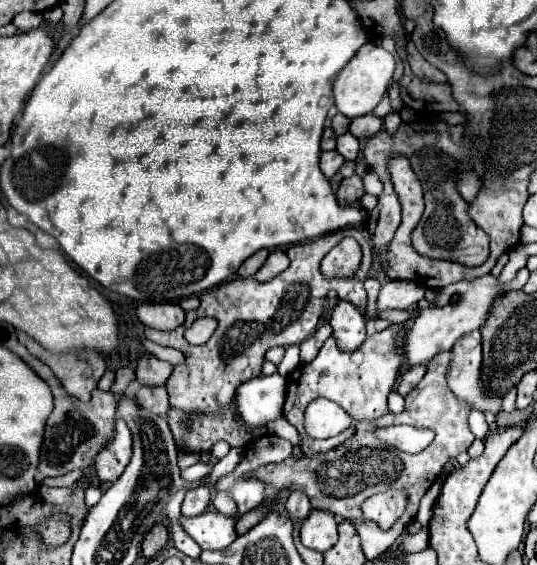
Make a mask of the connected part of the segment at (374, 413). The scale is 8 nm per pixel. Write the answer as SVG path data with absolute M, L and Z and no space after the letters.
M392 324L388 326L384 332L378 332L370 338L364 340L364 344L352 352L342 352L336 344L336 340L330 336L324 346L320 348L318 356L310 362L302 366L302 374L298 378L296 388L290 388L290 394L286 396L286 404L284 404L284 418L296 426L302 444L300 450L304 454L316 454L316 452L328 452L334 446L328 446L332 440L314 440L308 438L304 432L304 410L306 406L314 400L314 398L328 398L336 404L340 404L350 416L362 420L376 420L384 414L388 414L388 394L394 388L394 382L398 378L400 366L402 366L402 354L398 350L398 334L400 334L402 326L400 324Z

